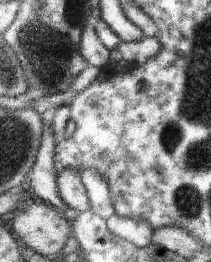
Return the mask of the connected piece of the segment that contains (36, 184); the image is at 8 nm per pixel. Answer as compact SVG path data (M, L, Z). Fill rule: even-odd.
M45 126L32 170L27 177L25 187L36 193L36 196L56 208L70 223L77 212L62 200L57 187L57 170L55 169L55 138L51 126Z

